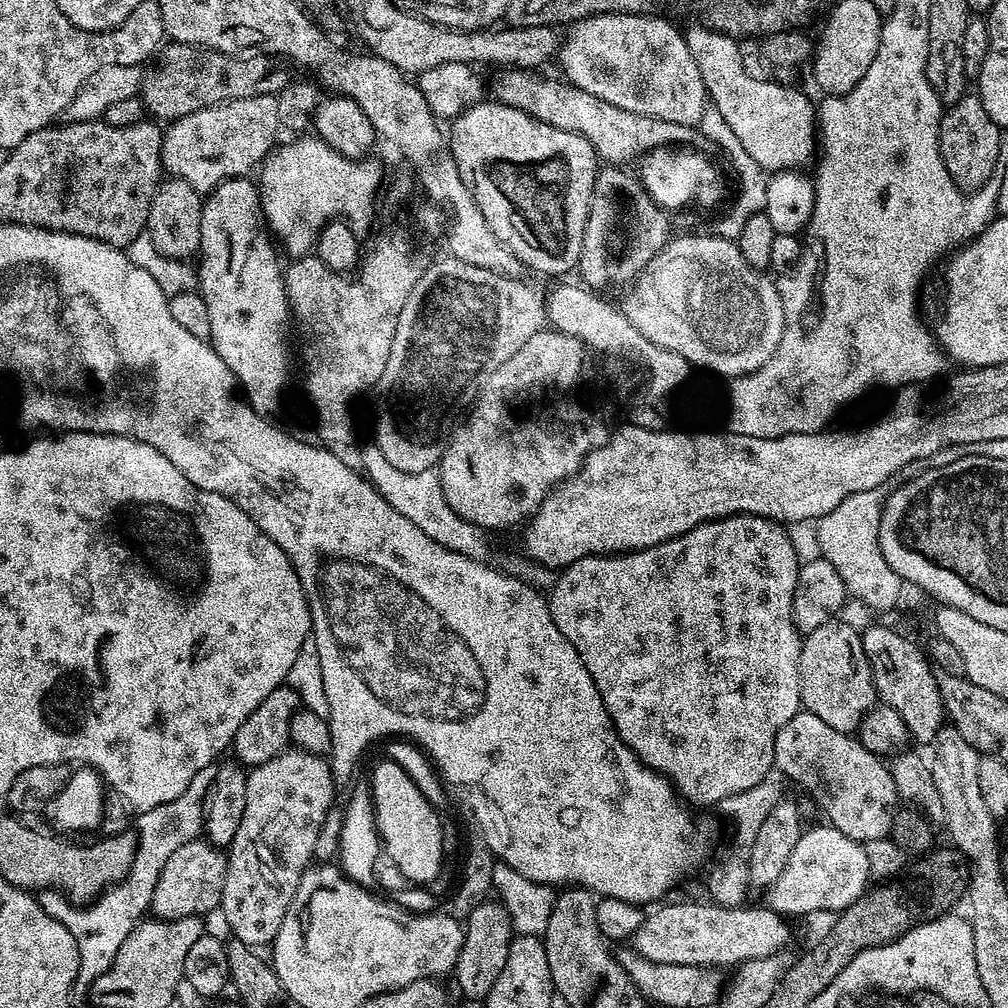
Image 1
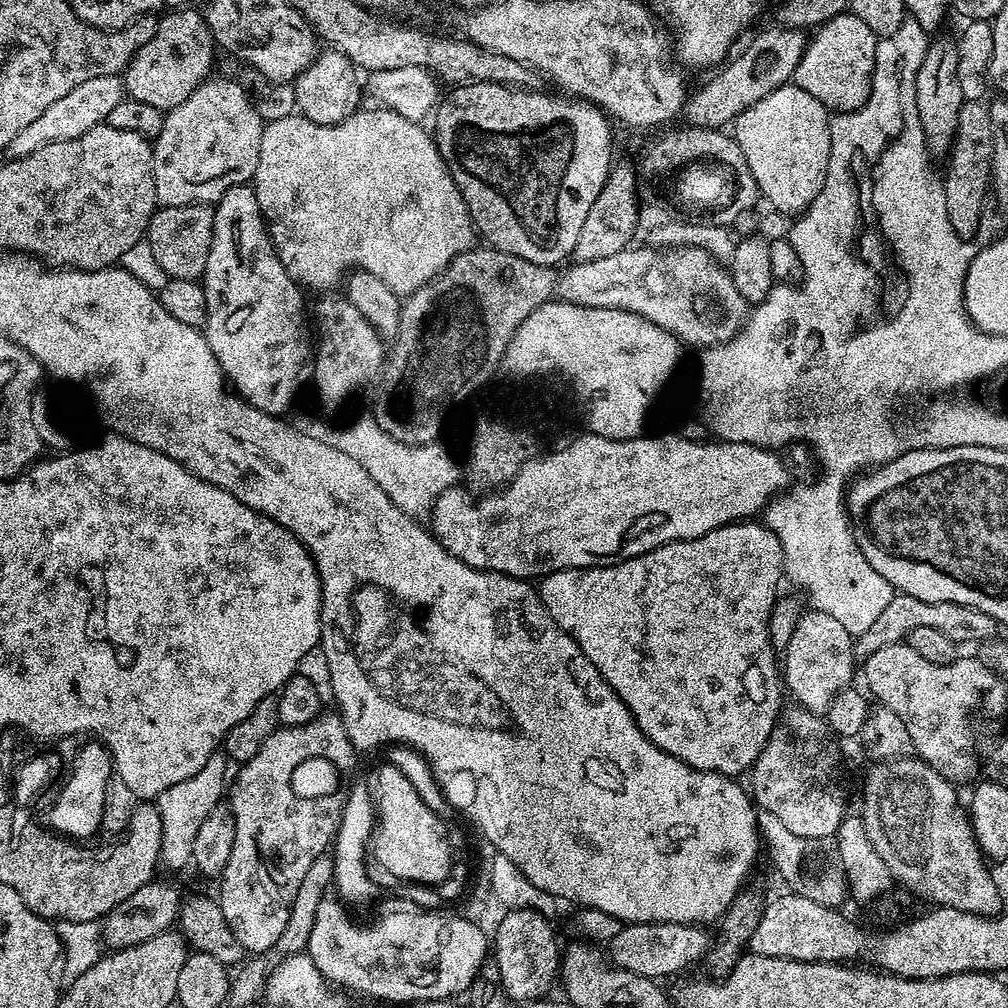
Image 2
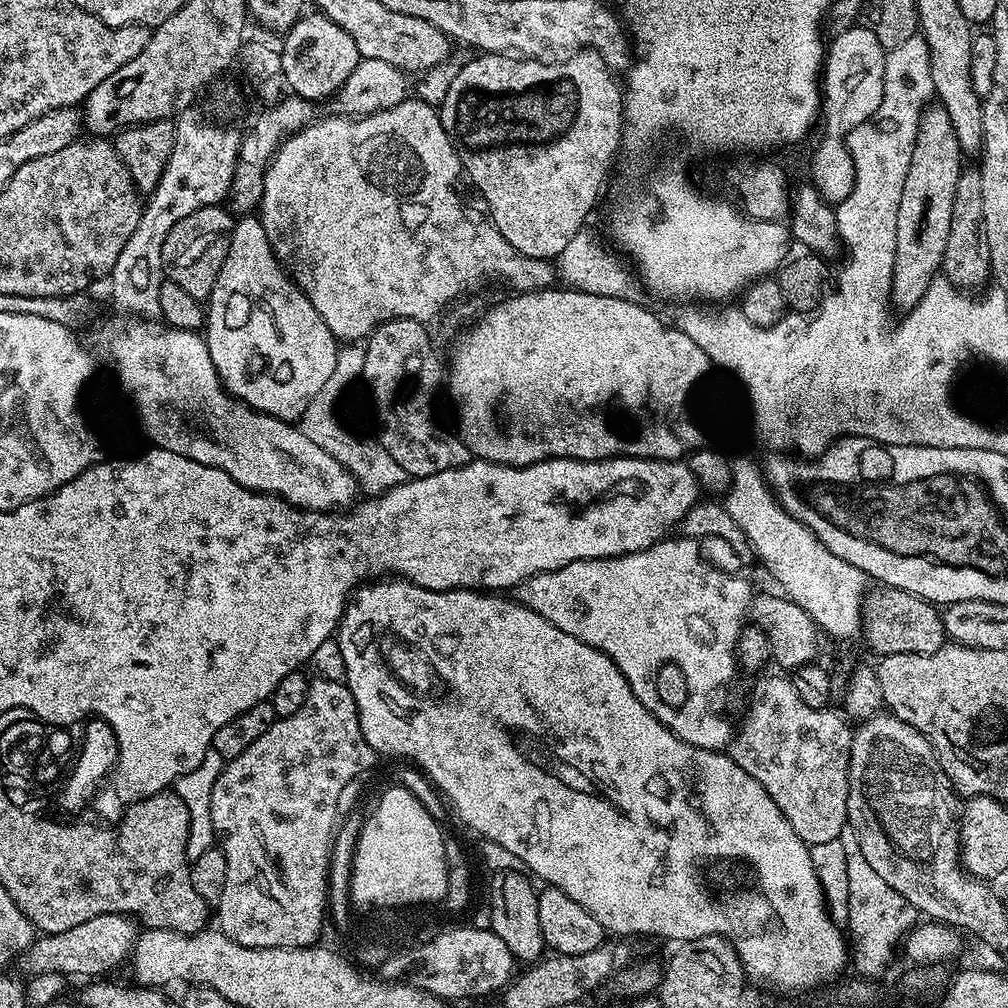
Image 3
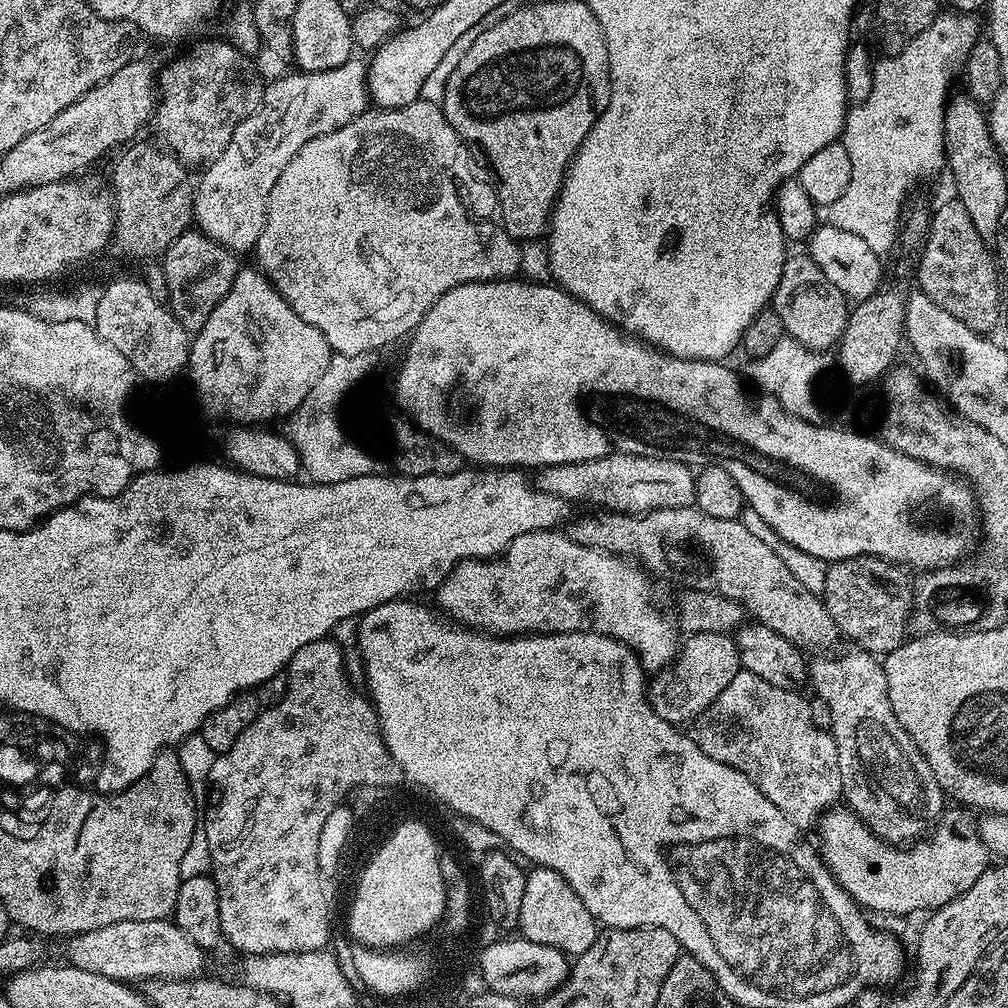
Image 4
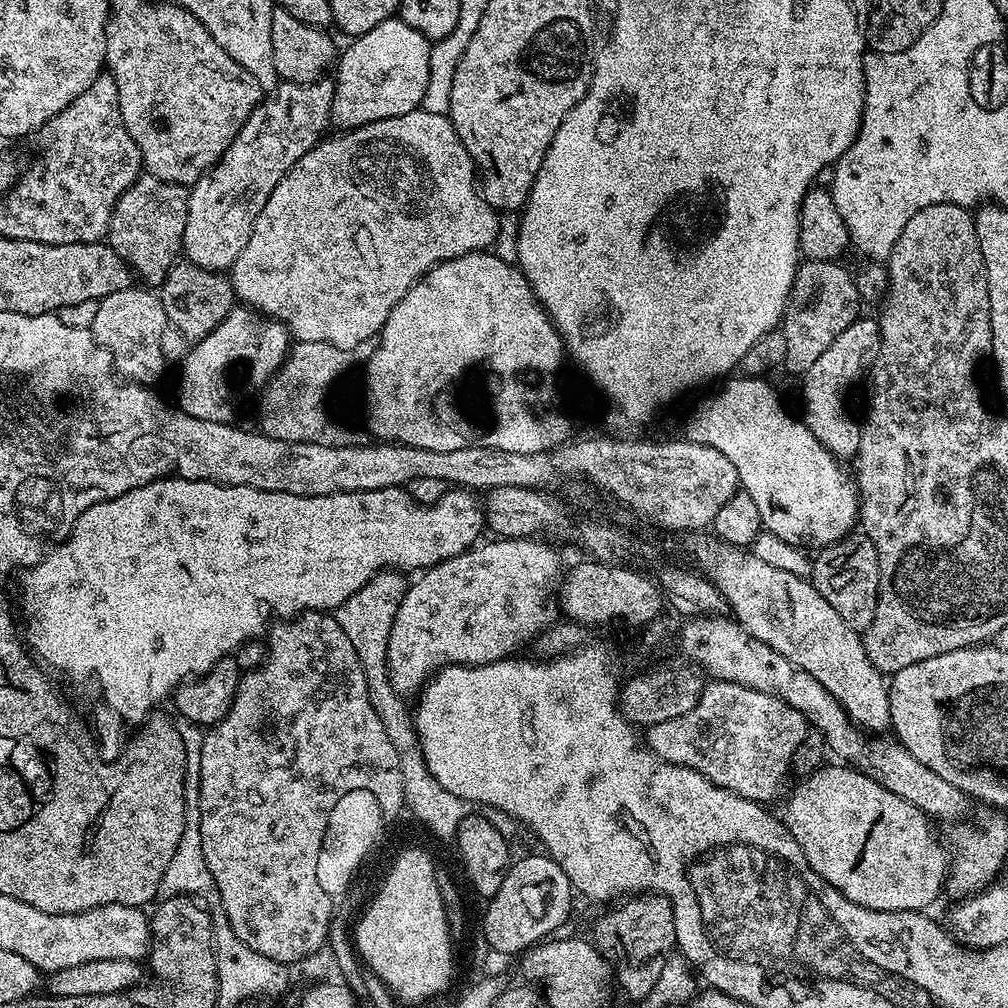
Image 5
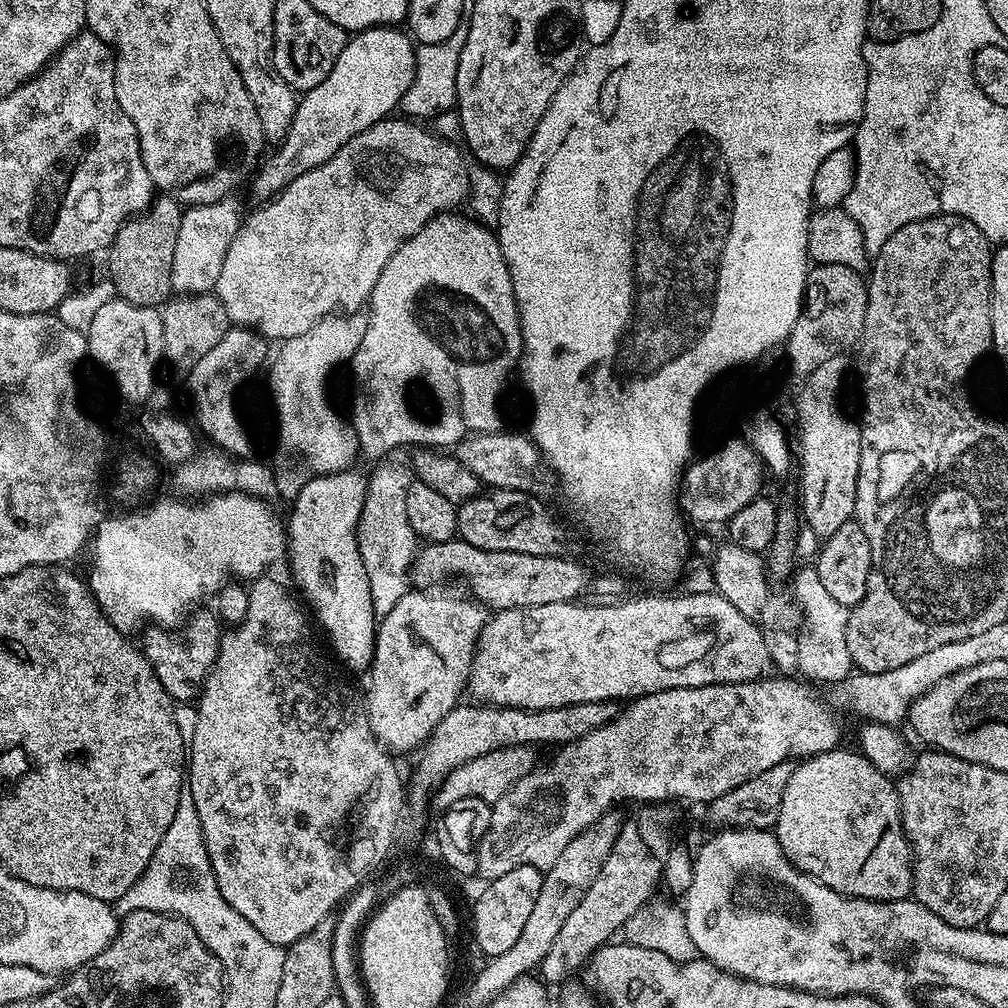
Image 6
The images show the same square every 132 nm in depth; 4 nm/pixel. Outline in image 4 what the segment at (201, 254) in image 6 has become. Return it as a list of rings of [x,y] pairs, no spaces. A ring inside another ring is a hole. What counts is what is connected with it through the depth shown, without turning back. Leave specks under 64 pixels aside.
[[[363,59],[347,60],[334,70],[293,73],[265,87],[258,110],[234,130],[230,146],[203,169],[204,177],[194,188],[195,227],[237,254],[255,249],[262,226],[266,226],[270,190],[274,190],[274,182],[278,182],[294,154],[306,142],[346,126],[370,108],[368,69]]]

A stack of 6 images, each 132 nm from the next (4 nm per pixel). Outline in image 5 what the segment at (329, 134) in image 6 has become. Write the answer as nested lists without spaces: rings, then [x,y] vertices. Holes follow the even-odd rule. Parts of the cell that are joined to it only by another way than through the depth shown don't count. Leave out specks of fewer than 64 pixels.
[[[399,18],[384,20],[374,30],[366,30],[366,34],[355,37],[348,49],[341,51],[335,65],[334,102],[332,103],[331,123],[340,130],[361,128],[370,122],[378,122],[382,118],[398,118],[417,111],[423,105],[426,94],[426,82],[430,79],[430,50],[432,44],[414,26],[406,26]]]

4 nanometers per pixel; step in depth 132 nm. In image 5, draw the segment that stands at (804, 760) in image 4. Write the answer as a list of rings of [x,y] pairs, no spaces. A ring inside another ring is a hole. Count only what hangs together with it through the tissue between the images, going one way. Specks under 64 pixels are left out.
[[[712,680],[705,683],[698,702],[690,706],[686,714],[678,714],[678,718],[666,718],[666,722],[658,722],[653,728],[647,729],[646,744],[666,762],[684,764],[692,770],[698,770],[698,774],[710,778],[710,782],[729,788],[742,798],[769,802],[775,798],[784,775],[789,775],[792,755],[809,727],[808,721],[798,714],[798,710],[794,710],[794,706],[784,704],[770,694],[762,694],[729,680]]]

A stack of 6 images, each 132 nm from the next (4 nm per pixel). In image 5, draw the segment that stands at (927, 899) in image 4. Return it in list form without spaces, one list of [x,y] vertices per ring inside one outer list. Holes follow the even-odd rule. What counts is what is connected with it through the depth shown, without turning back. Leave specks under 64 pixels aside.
[[[840,762],[825,763],[805,775],[792,792],[782,819],[790,834],[798,842],[806,862],[830,886],[834,886],[850,902],[870,910],[883,912],[922,912],[931,909],[946,884],[950,856],[946,844],[936,837],[933,821],[918,806],[898,798],[886,786],[858,768]]]

